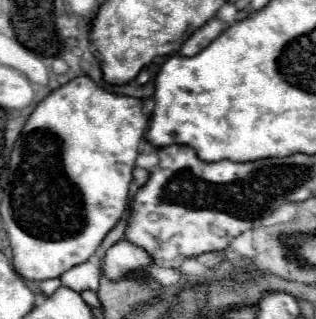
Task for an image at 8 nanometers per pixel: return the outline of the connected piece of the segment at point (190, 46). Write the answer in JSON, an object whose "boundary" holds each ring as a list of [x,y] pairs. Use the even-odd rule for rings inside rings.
{"boundary":[[[211,18],[205,26],[201,26],[183,46],[181,46],[181,54],[183,56],[195,56],[199,50],[203,50],[203,46],[207,46],[209,42],[213,42],[221,32],[225,30],[225,24],[219,18]]]}

